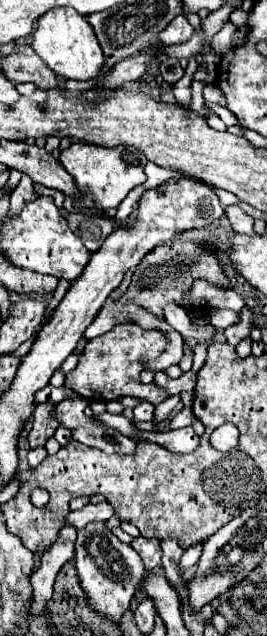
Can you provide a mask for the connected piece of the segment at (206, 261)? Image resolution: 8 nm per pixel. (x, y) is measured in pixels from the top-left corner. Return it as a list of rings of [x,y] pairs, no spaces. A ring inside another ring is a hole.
[[[175,240],[173,244],[161,244],[155,250],[151,250],[135,268],[133,282],[121,300],[143,304],[151,314],[163,318],[163,306],[167,302],[175,302],[175,304],[183,302],[183,296],[187,288],[191,288],[195,278],[205,278],[221,288],[229,286],[229,278],[223,274],[223,266],[219,264],[211,248],[195,242],[181,242],[181,240]]]

